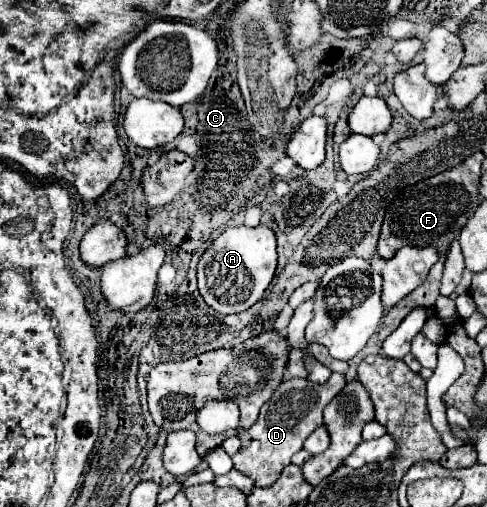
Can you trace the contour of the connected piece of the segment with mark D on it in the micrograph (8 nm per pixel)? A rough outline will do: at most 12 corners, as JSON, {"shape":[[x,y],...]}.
{"shape":[[284,380],[260,408],[234,468],[266,488],[322,424],[344,388]]}

